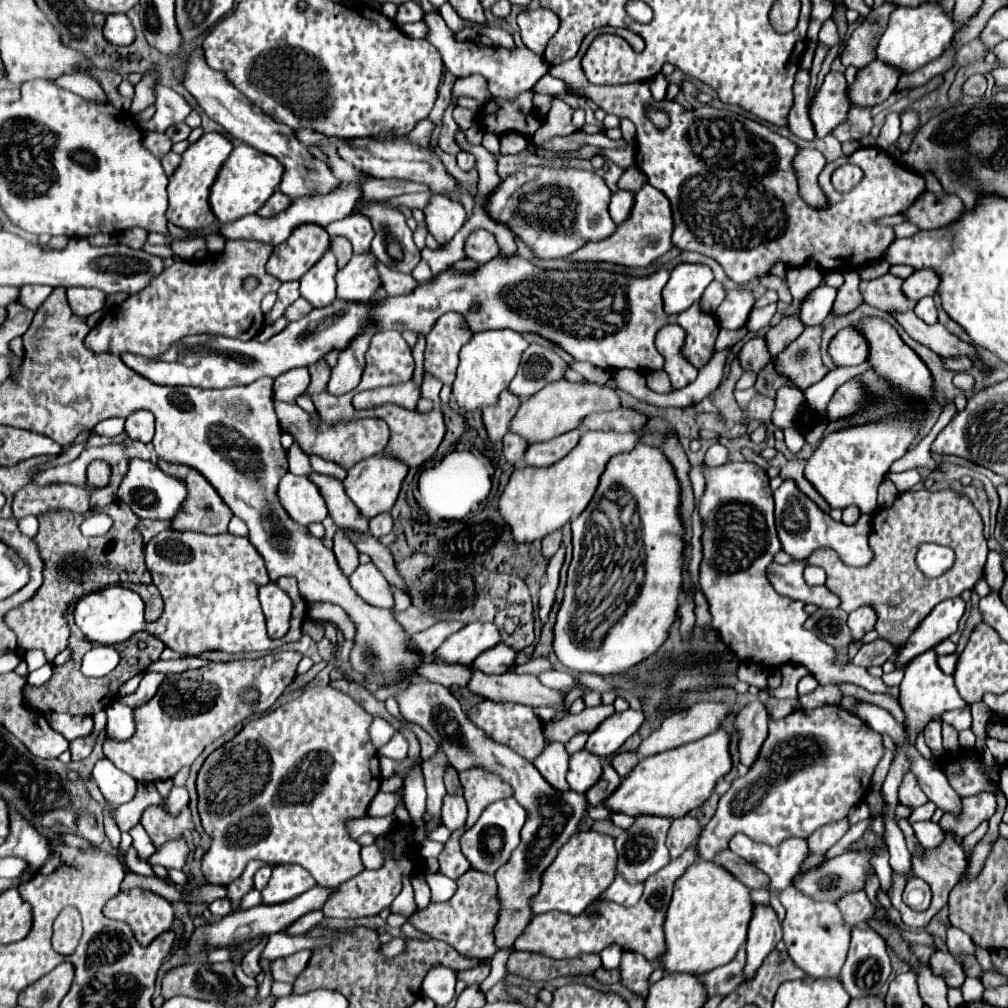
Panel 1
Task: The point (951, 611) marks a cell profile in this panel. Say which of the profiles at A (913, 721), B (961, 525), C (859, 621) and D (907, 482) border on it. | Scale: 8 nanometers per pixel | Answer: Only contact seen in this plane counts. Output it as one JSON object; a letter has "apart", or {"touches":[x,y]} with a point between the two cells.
{"A":{"touches":[916,655]},"B":{"touches":[923,620]},"C":"apart","D":"apart"}

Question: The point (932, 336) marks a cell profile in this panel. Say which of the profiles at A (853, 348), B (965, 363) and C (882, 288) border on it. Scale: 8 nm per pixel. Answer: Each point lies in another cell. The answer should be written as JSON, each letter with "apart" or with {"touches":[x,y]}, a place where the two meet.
{"A":"apart","B":{"touches":[956,356]},"C":{"touches":[902,312]}}

